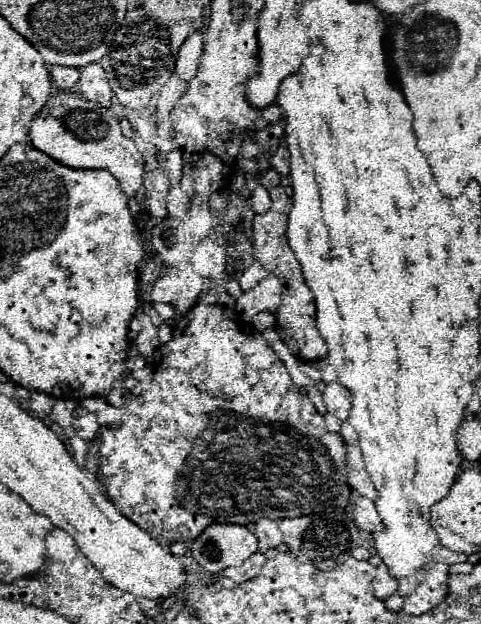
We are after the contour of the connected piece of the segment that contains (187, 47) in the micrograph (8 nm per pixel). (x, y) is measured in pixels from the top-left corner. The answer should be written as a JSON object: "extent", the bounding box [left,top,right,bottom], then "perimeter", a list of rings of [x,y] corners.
{"extent":[175,32,203,78],"perimeter":[[[191,32],[177,52],[175,68],[191,78],[199,66],[201,56],[203,56],[203,36],[197,32]]]}

